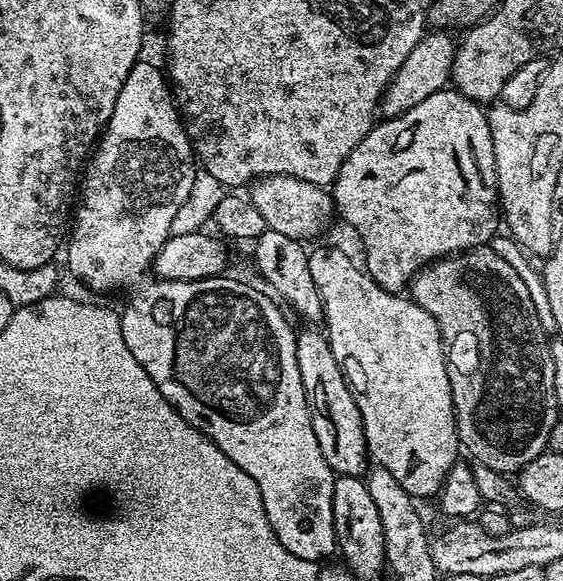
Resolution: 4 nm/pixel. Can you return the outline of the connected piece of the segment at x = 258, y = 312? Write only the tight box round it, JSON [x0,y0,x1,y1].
[66,60,338,563]

